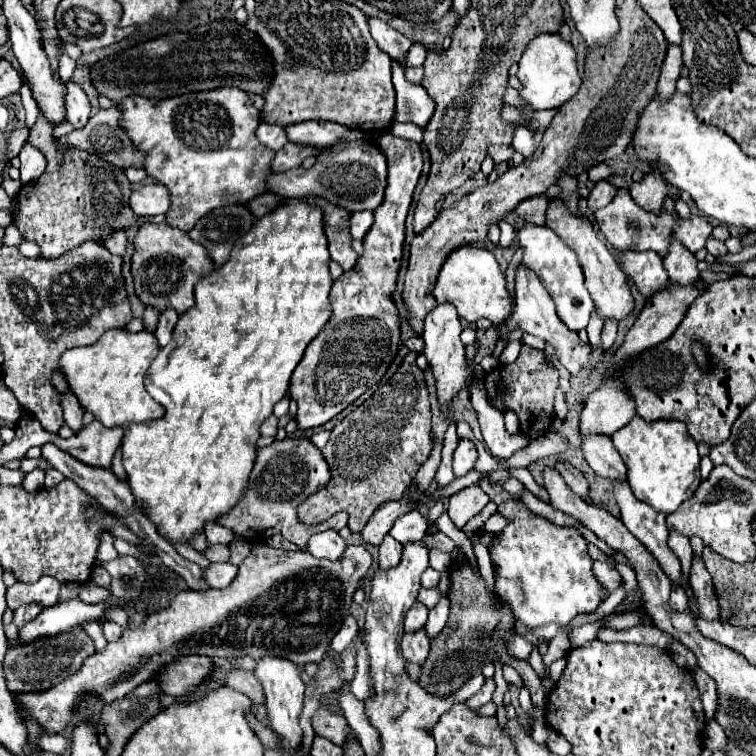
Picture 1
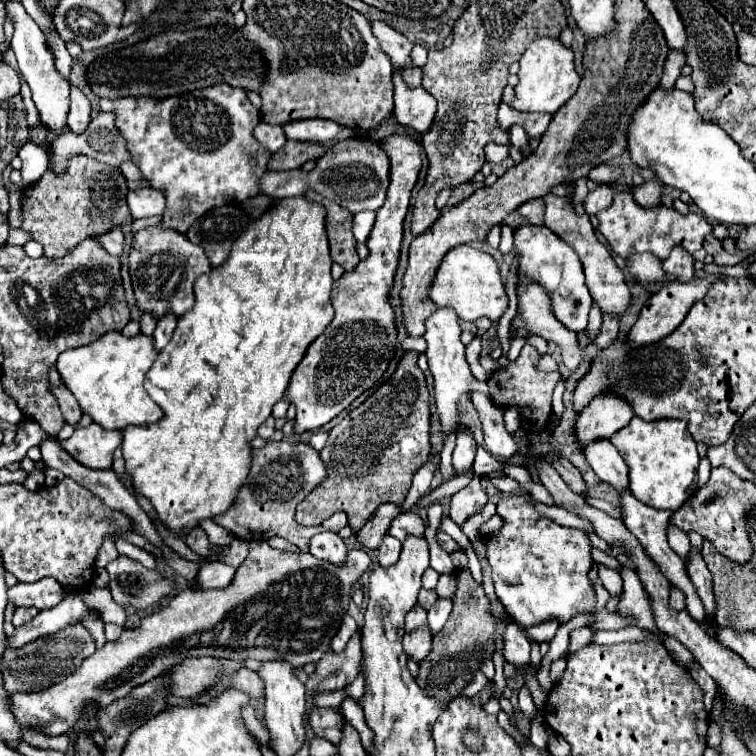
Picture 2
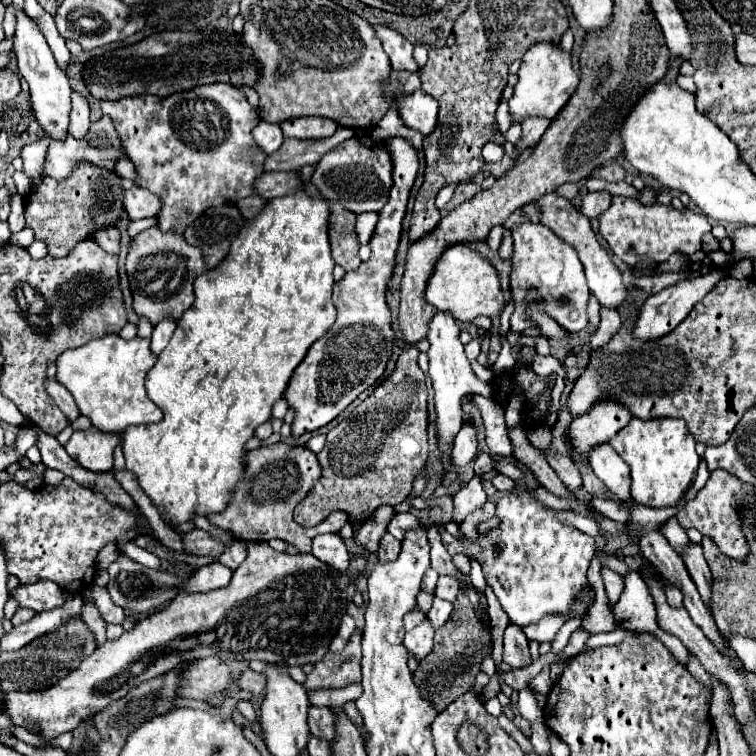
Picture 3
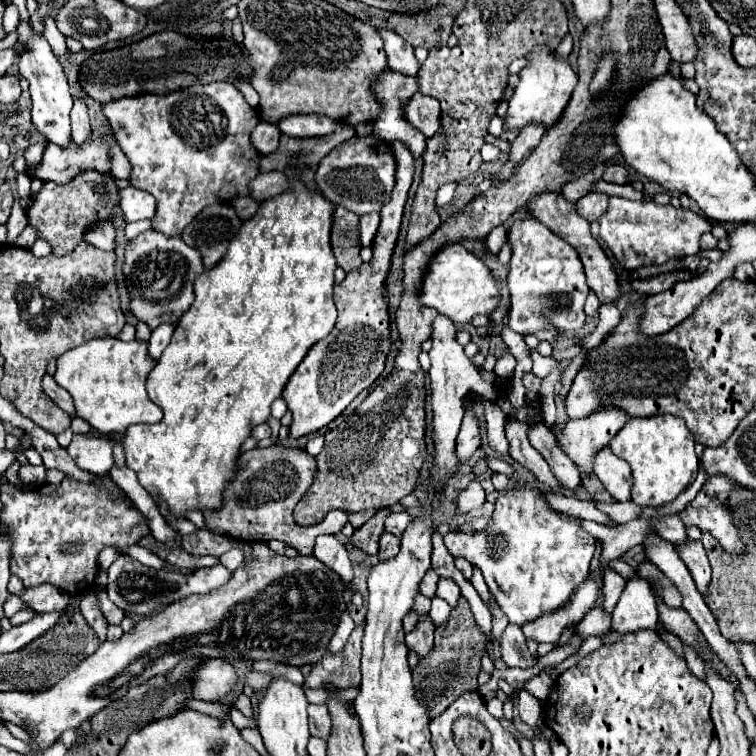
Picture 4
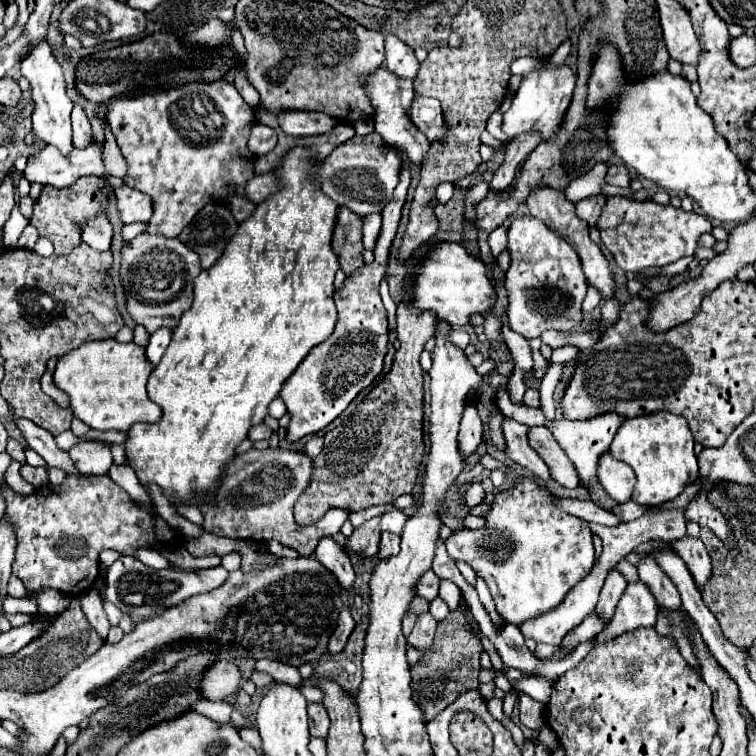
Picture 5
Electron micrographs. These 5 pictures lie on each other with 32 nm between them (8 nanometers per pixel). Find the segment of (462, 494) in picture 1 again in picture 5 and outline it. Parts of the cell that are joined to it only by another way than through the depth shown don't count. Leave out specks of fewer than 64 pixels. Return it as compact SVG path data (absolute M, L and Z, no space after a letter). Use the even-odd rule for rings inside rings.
M468 488L468 490L464 492L462 500L464 500L462 506L464 506L466 510L470 510L470 508L482 504L482 500L484 500L484 490L482 490L482 488Z

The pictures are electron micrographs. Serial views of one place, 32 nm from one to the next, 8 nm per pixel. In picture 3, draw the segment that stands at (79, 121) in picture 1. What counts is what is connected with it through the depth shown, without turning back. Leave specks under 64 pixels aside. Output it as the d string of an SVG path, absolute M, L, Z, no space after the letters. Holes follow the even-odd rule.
M72 94L72 112L70 112L70 134L76 140L82 140L90 128L90 108L84 96Z

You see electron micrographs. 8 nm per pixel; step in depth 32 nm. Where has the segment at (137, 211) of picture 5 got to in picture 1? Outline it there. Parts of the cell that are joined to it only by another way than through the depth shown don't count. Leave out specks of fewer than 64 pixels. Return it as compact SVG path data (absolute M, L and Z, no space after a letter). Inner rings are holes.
M148 182L130 194L130 208L136 216L164 214L168 206L170 206L170 192L166 192L162 184Z

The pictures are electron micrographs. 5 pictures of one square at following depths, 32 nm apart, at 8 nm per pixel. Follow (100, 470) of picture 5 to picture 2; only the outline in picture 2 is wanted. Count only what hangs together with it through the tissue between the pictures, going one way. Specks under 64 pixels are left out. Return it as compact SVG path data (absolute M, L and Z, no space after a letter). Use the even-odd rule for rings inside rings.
M90 424L88 428L76 428L74 434L62 442L62 448L86 468L110 470L112 452L120 440L122 432L102 432L98 424Z

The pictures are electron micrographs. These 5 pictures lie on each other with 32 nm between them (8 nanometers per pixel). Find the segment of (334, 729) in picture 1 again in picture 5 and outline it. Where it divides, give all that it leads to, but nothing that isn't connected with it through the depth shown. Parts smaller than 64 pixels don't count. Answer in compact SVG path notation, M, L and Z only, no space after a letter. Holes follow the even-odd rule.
M308 702L308 722L310 722L310 736L326 738L330 720L326 716L326 708L316 702Z

